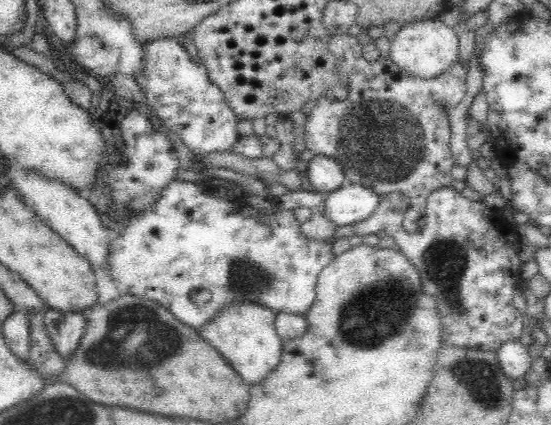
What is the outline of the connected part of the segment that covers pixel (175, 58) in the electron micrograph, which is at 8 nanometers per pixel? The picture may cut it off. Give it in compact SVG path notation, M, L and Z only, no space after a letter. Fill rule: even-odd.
M161 37L144 45L143 75L137 77L148 105L164 121L164 127L173 131L193 155L229 152L240 138L237 134L237 116L229 108L223 92L212 85L205 66L197 64L175 37Z

